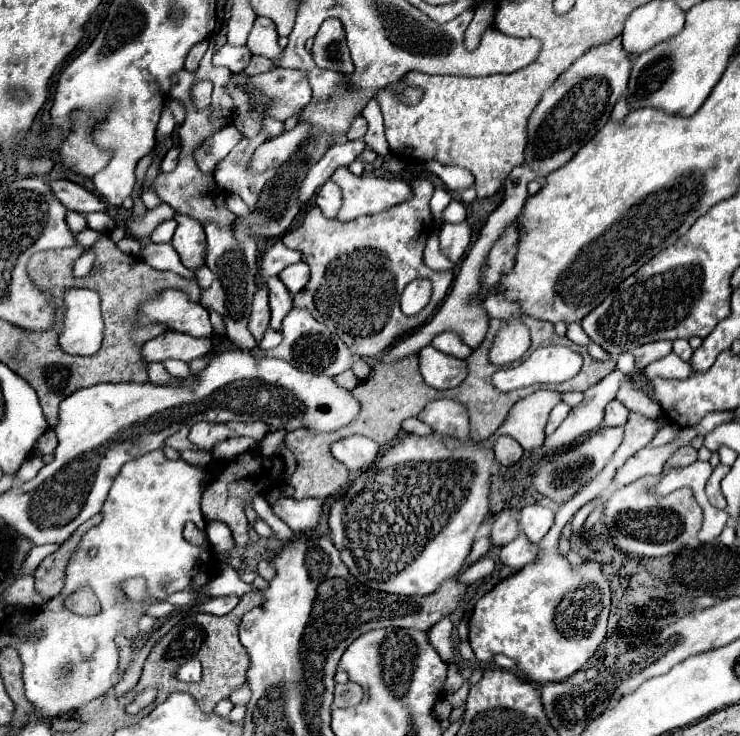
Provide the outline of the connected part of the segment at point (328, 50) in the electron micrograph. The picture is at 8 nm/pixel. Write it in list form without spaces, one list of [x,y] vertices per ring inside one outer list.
[[[338,19],[324,21],[324,27],[314,37],[311,49],[314,63],[322,69],[332,69],[344,75],[354,73],[354,63],[344,39],[344,27]]]

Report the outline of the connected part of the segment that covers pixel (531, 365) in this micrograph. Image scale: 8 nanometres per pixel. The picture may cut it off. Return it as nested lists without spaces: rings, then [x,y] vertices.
[[[552,345],[532,351],[516,369],[500,369],[494,387],[500,391],[514,391],[534,383],[564,383],[572,379],[582,367],[582,357],[568,347]]]

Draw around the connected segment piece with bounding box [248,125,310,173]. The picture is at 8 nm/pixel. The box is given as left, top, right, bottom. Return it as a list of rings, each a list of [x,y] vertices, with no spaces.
[[[296,125],[292,131],[286,131],[280,137],[262,143],[254,151],[254,155],[252,155],[250,163],[248,163],[248,171],[250,173],[262,173],[262,171],[266,171],[270,167],[280,167],[284,161],[288,161],[288,157],[302,143],[308,129],[310,129],[308,125]]]

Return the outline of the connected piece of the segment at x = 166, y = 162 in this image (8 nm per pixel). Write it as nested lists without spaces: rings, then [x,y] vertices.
[[[172,147],[172,149],[164,155],[164,159],[162,159],[162,163],[160,163],[160,171],[164,171],[164,173],[172,171],[172,169],[176,167],[176,159],[178,159],[178,147]]]

